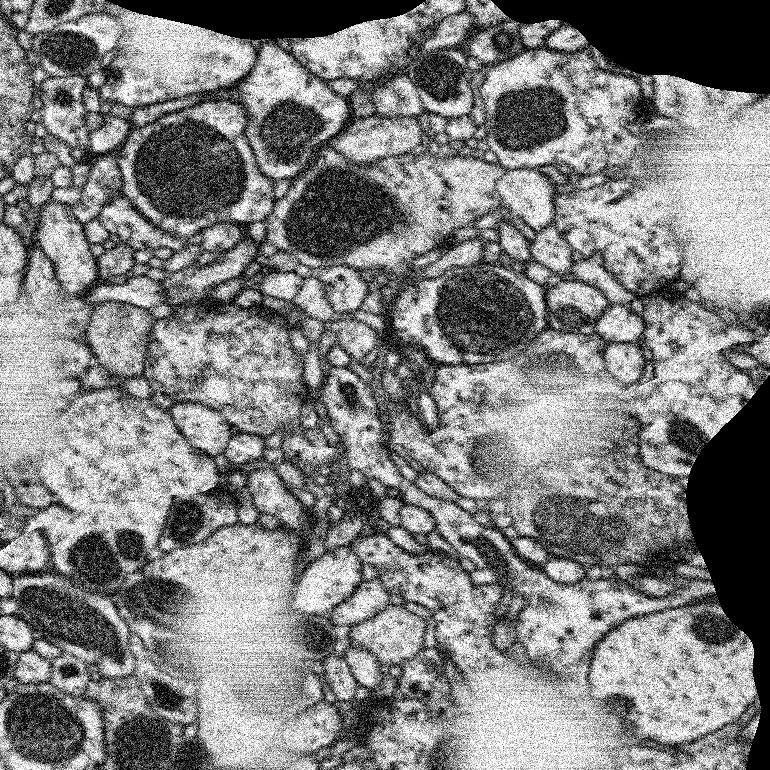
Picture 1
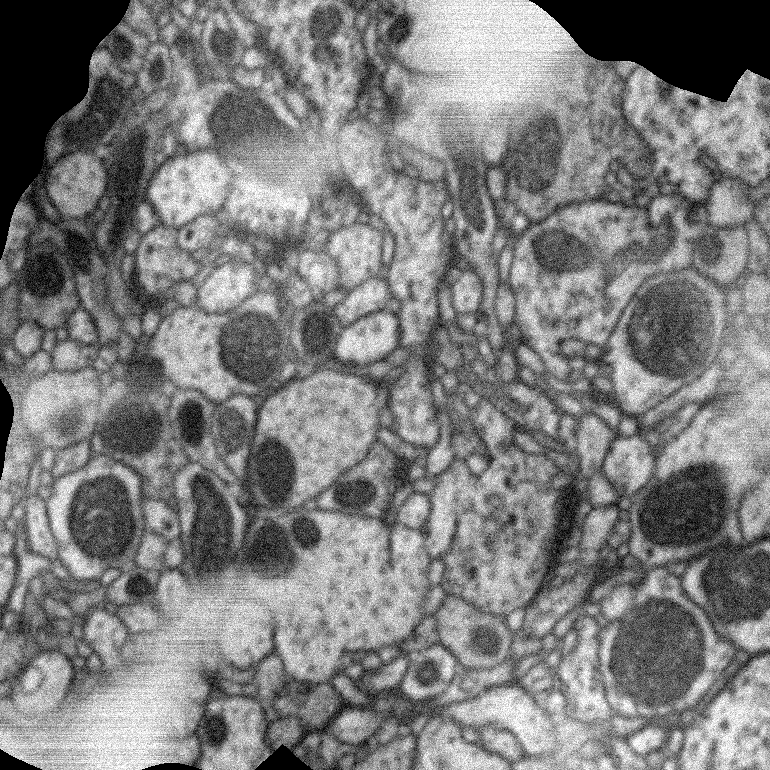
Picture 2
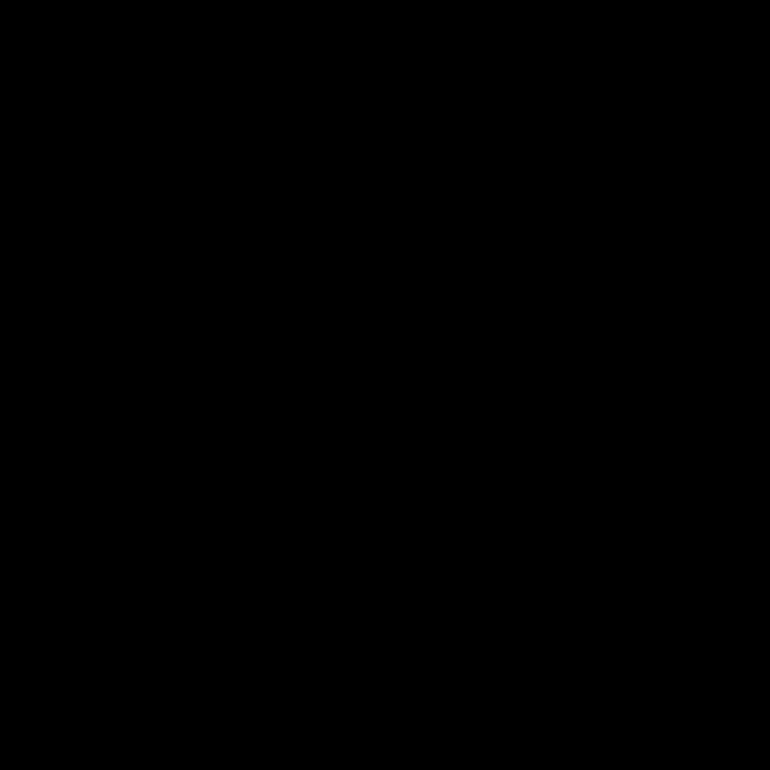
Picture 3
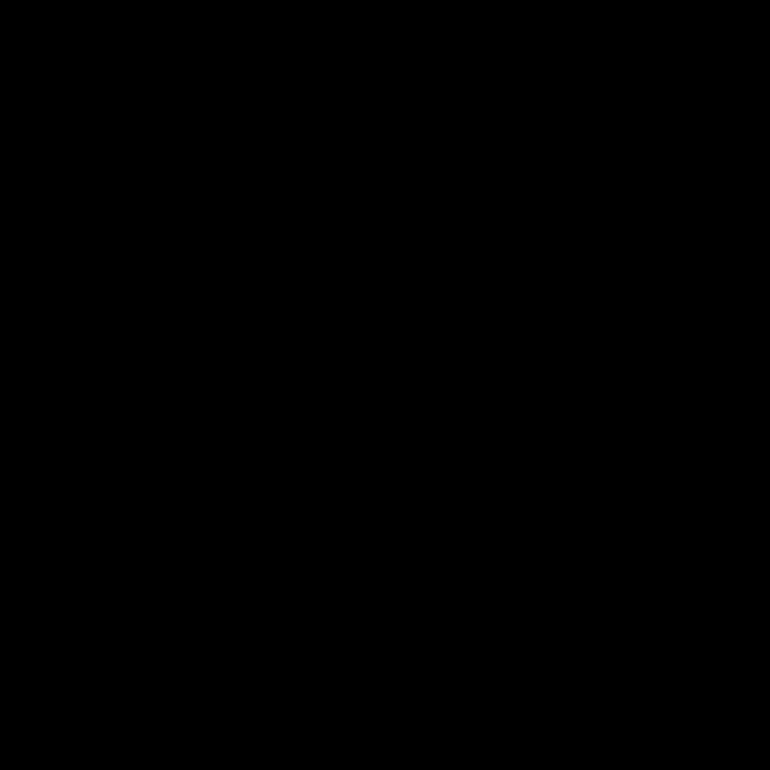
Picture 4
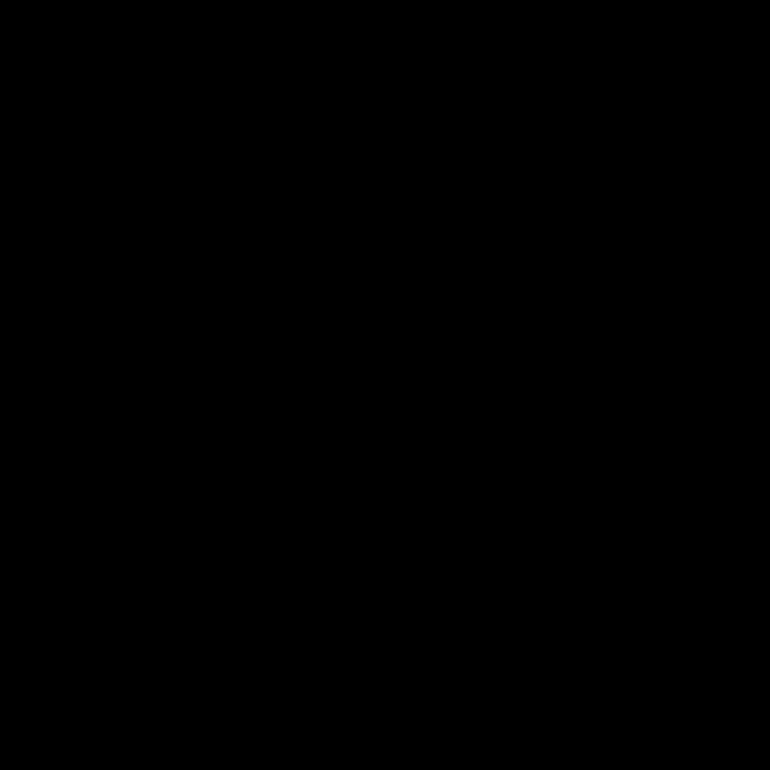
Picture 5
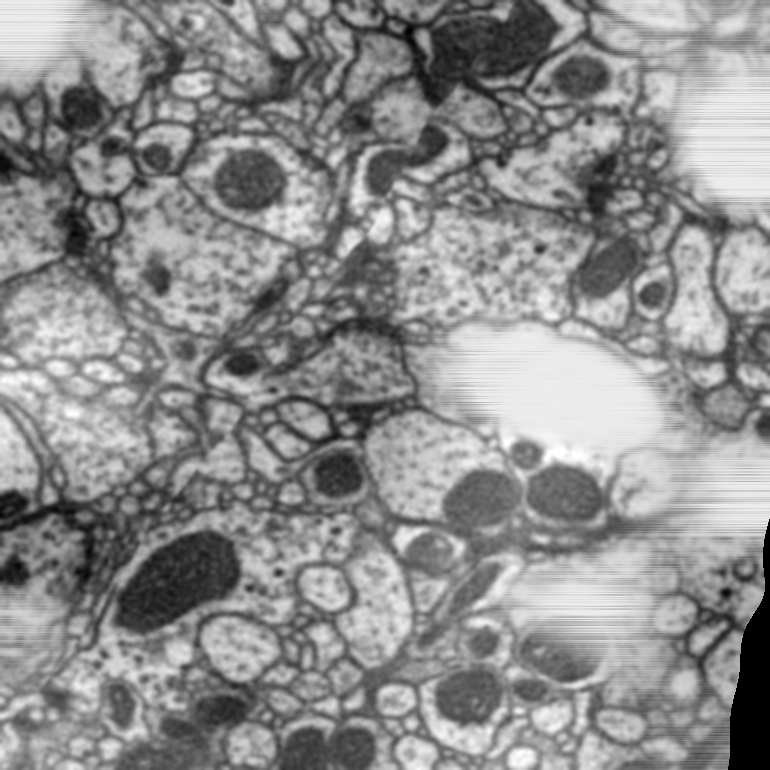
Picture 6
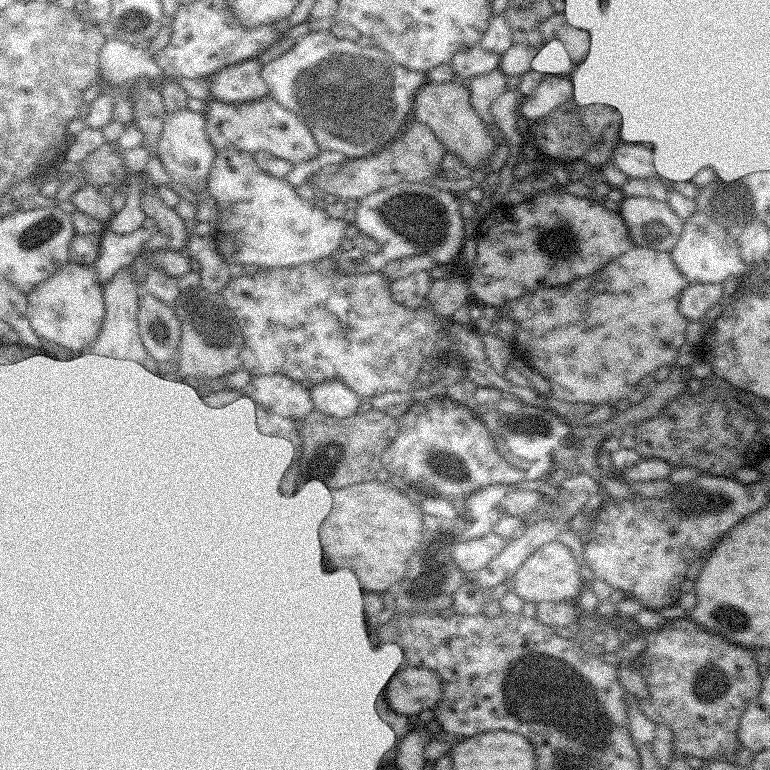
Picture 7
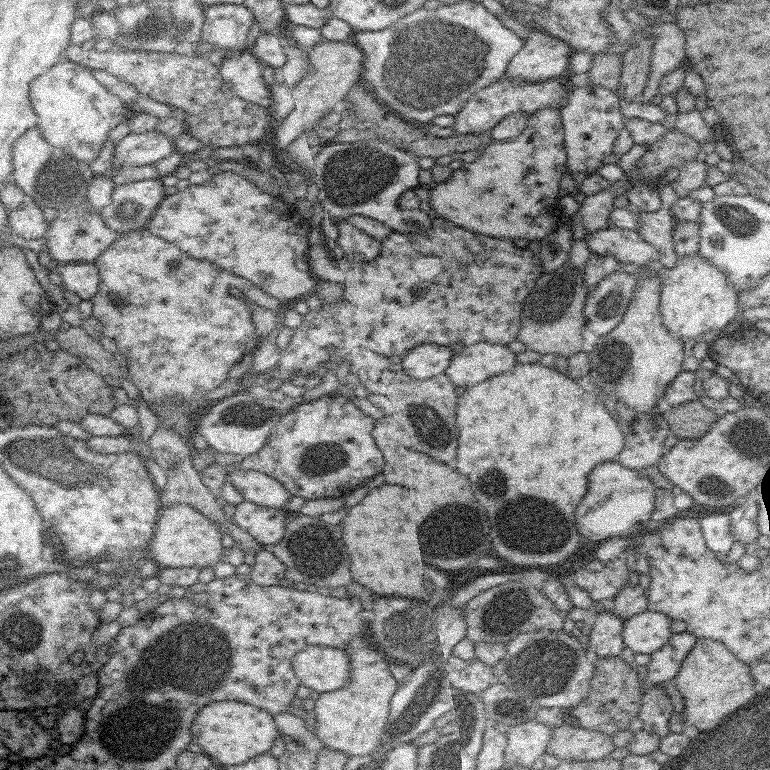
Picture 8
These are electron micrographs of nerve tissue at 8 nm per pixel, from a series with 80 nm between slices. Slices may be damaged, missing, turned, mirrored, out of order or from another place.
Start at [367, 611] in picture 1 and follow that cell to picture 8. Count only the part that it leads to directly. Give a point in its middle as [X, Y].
[267, 526]

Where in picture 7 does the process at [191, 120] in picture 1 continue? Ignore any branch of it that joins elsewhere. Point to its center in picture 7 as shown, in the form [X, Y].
[259, 126]

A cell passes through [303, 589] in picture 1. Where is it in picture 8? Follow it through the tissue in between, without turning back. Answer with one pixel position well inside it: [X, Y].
[260, 489]

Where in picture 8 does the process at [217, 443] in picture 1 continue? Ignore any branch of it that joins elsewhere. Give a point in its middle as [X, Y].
[472, 366]

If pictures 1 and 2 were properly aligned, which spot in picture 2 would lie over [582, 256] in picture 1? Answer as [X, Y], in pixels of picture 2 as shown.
[769, 267]

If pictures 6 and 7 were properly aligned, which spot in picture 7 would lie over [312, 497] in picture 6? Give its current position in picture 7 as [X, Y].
[448, 603]

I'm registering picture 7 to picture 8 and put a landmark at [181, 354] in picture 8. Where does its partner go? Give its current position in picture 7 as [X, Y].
[590, 368]

